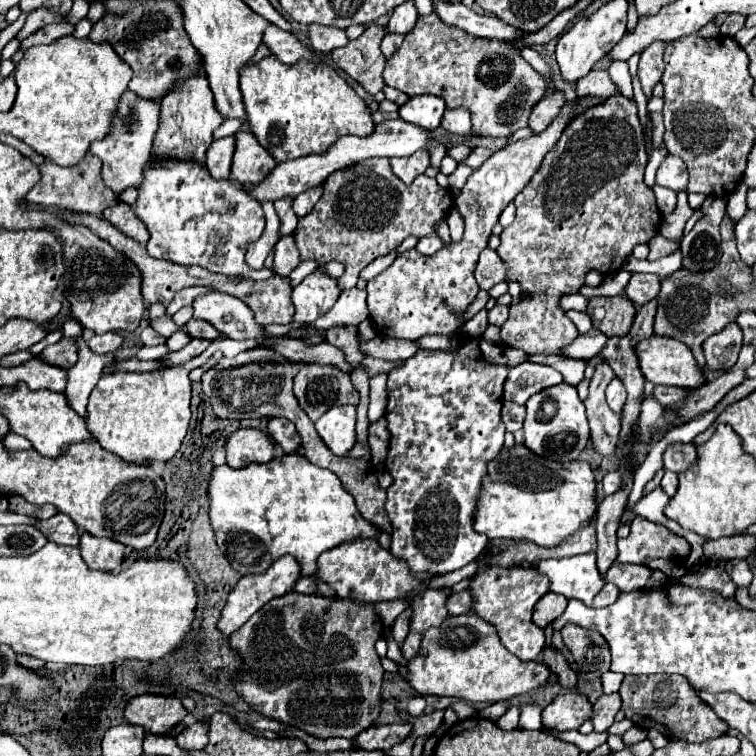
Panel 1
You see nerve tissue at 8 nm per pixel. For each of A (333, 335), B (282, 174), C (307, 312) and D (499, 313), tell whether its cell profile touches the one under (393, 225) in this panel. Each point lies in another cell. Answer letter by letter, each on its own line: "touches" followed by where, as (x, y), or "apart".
A: apart
B: touches (354, 164)
C: touches (337, 285)
D: apart

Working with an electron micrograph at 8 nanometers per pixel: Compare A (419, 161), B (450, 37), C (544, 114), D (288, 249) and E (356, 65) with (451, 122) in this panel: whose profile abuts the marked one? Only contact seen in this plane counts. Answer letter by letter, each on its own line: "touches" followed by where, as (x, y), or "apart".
A: apart
B: touches (467, 110)
C: apart
D: apart
E: apart

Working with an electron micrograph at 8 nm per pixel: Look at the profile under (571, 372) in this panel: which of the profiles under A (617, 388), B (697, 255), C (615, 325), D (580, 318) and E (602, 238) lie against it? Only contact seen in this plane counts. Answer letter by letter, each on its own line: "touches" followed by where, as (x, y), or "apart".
A: apart
B: apart
C: apart
D: apart
E: touches (544, 353)

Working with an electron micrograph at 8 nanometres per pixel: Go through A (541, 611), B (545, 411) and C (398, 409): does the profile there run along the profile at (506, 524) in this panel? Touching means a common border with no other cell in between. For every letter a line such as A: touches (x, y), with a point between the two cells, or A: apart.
A: apart
B: touches (547, 457)
C: touches (479, 493)

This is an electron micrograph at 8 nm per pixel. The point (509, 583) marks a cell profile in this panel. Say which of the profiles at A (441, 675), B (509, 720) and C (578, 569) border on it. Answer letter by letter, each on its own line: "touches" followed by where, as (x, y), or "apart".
A: touches (500, 639)
B: apart
C: touches (546, 577)

